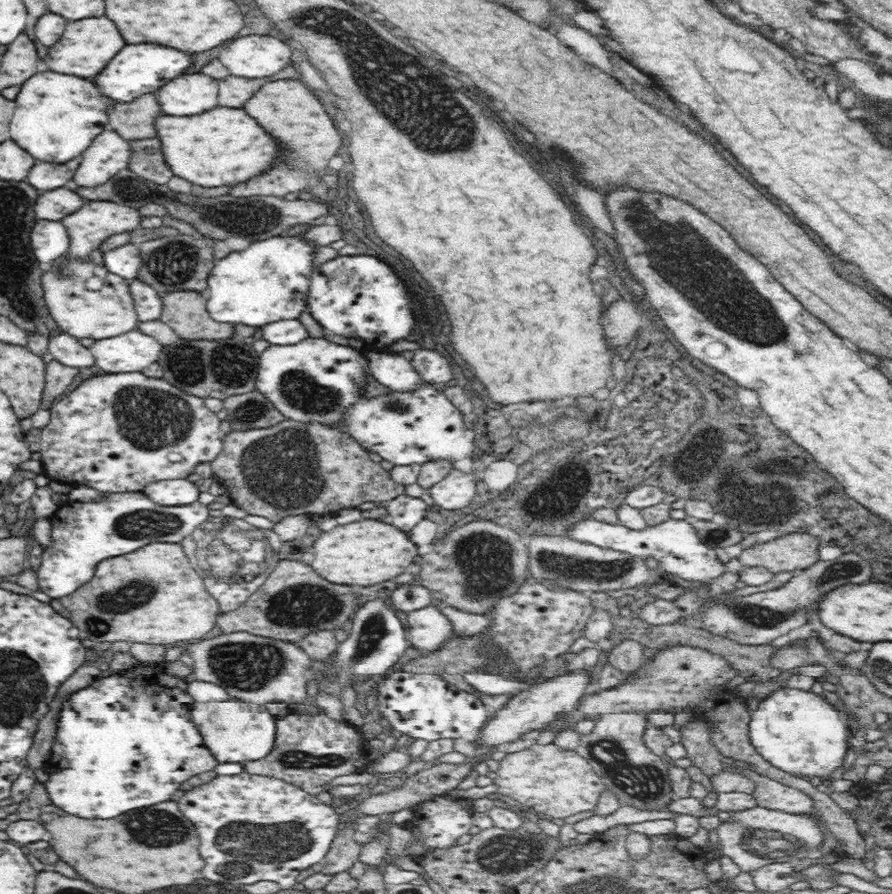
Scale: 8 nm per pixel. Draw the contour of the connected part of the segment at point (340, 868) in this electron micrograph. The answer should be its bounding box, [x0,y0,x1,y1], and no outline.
[324,830,361,875]

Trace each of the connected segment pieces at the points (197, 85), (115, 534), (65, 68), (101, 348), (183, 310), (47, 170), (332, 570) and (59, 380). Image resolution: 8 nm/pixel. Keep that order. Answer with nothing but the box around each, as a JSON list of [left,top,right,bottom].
[[156,74,218,116],[36,492,208,599],[44,16,126,78],[89,328,162,374],[162,291,234,340],[28,156,81,190],[312,519,421,586],[41,361,79,410]]

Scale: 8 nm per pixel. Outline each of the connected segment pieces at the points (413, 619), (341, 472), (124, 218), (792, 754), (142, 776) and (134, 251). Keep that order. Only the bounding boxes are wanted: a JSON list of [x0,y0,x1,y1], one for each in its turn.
[[406,605,456,658],[211,418,405,524],[62,200,142,260],[748,686,851,783],[45,663,219,818],[103,243,142,281]]

